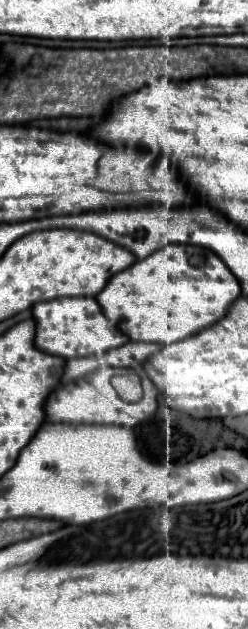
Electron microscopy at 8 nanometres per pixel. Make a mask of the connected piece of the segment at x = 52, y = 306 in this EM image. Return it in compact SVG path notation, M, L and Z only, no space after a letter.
M71 297L71 299L53 299L43 301L33 307L33 317L37 319L37 337L35 345L41 351L59 355L65 359L99 355L113 347L113 331L119 331L103 315L97 299L93 297Z

